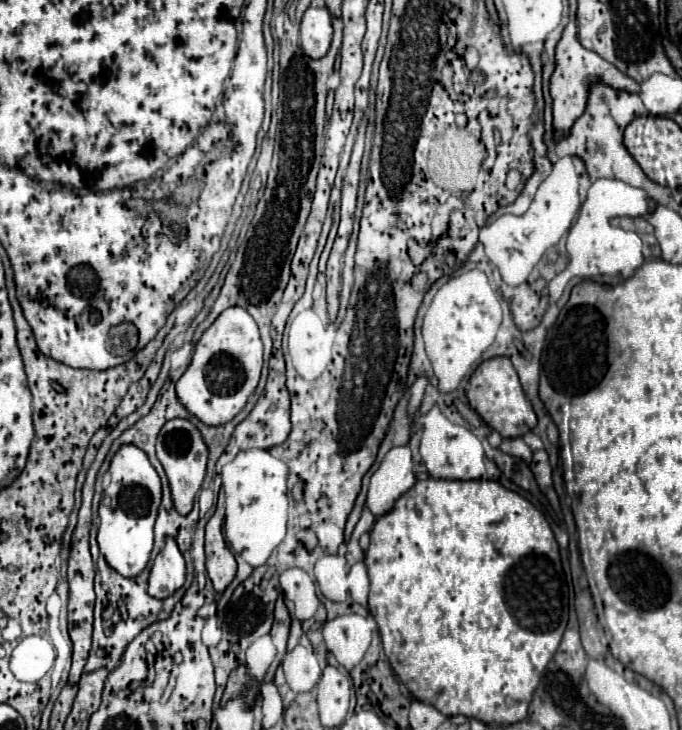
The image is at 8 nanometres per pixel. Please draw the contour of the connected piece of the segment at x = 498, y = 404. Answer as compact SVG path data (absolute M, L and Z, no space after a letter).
M491 357L491 359L483 361L469 379L467 397L469 397L469 405L481 415L481 419L491 429L497 429L501 433L501 437L521 437L537 425L535 411L533 411L531 403L527 401L527 397L521 389L517 371L513 369L513 365L507 357Z

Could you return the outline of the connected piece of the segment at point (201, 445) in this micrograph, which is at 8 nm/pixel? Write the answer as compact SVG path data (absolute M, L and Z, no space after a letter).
M171 419L163 425L163 429L159 431L157 437L157 459L161 461L169 485L171 485L171 495L173 495L173 503L175 509L181 515L187 515L193 507L193 499L195 493L199 491L203 477L205 477L205 469L207 469L207 445L199 433L199 429L189 421L189 419Z

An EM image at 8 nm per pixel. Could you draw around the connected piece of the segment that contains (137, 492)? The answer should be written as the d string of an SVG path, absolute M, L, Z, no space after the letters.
M121 445L111 465L111 485L103 491L99 503L99 533L97 543L107 563L123 577L139 575L153 549L153 523L161 503L161 481L147 455L133 445Z

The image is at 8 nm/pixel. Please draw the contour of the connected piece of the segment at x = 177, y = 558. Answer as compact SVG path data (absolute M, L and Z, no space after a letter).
M165 537L165 547L157 553L149 573L149 595L157 599L169 597L185 583L185 559L177 543Z

